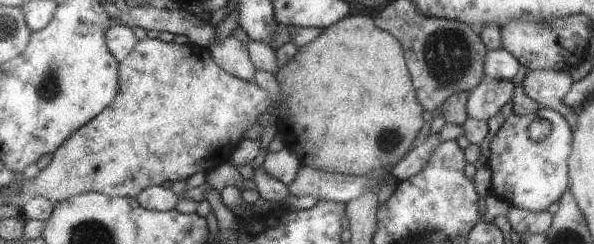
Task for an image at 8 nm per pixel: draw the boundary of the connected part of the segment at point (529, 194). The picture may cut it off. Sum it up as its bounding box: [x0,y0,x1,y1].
[489,107,572,212]

